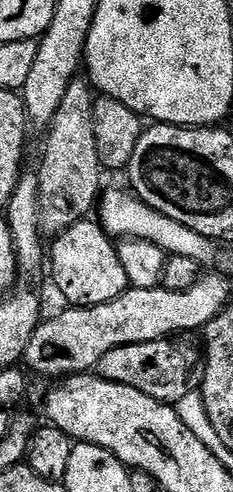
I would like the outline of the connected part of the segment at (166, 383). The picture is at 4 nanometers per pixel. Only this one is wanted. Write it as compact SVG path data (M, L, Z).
M192 338L127 344L104 355L102 362L96 364L94 372L103 380L118 382L122 386L134 386L134 390L142 390L142 394L150 394L150 398L174 406L182 398L186 398L186 394L193 392L194 385L203 385L204 349L197 341L195 344Z

